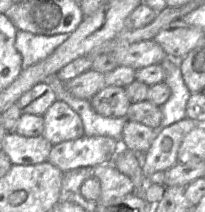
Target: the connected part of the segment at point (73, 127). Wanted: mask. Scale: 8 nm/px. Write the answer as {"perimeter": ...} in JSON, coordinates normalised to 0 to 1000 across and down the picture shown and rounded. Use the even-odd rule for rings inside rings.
{"perimeter":[[[273,472],[210,552],[205,642],[259,684],[410,642],[395,552],[312,476]]]}

